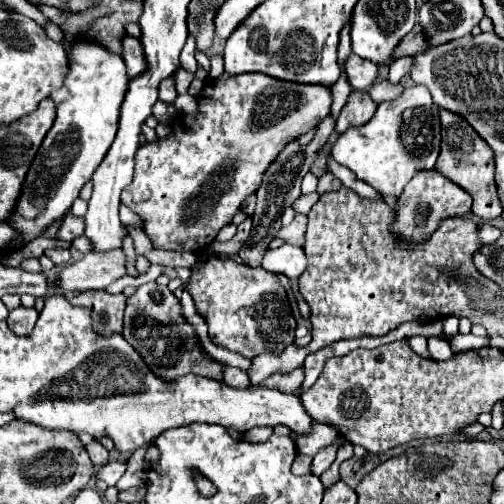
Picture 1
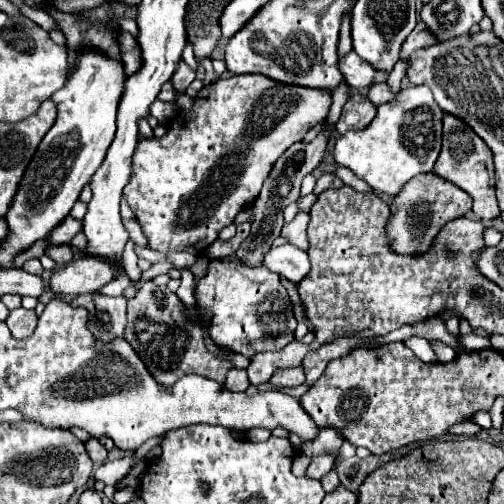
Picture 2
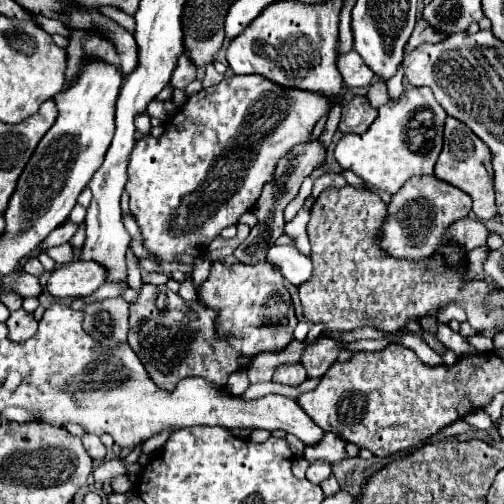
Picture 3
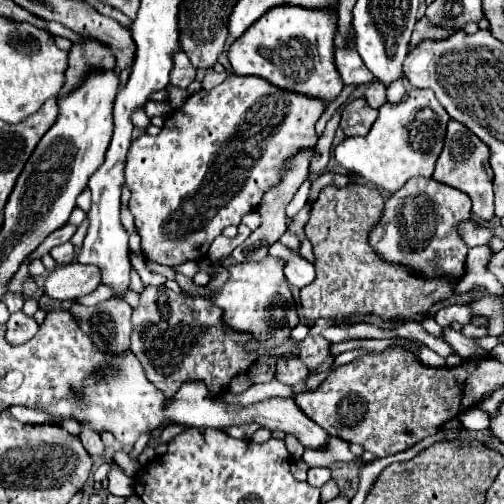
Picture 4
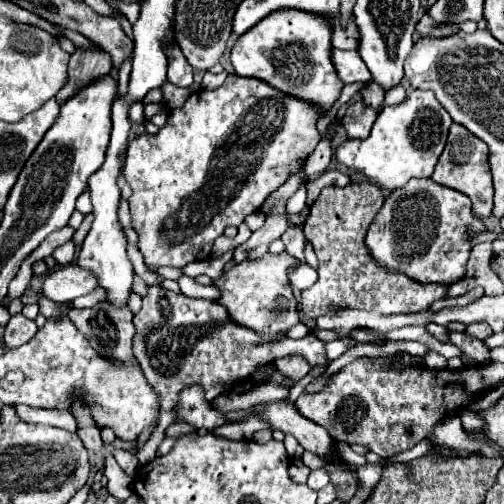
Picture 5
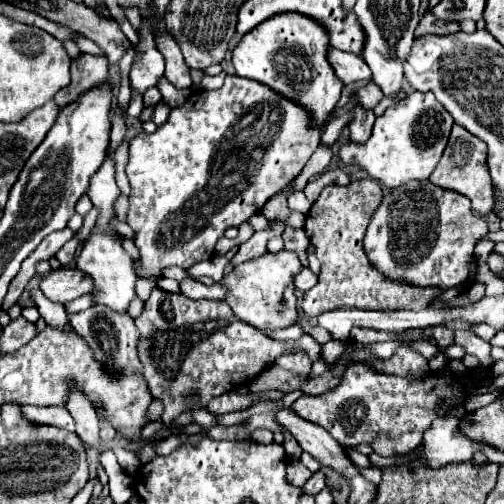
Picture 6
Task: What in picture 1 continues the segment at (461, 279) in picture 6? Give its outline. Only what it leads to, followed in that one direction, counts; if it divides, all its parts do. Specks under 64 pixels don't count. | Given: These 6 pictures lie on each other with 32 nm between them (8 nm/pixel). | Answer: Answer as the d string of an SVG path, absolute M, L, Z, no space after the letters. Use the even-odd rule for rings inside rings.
M424 170L418 172L412 182L408 182L408 188L404 188L402 196L398 198L398 206L396 210L396 232L402 238L420 242L426 240L434 230L436 224L448 216L464 216L470 212L472 206L472 198L466 190L462 190L458 184L454 184L452 180L448 180L446 176L442 176L438 170Z

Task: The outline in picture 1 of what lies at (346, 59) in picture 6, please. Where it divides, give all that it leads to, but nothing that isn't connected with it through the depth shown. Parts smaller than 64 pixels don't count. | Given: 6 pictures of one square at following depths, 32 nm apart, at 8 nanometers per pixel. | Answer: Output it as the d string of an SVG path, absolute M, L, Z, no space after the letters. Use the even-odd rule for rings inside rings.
M350 54L346 60L346 74L354 90L368 90L378 76L378 64L372 64L370 60Z

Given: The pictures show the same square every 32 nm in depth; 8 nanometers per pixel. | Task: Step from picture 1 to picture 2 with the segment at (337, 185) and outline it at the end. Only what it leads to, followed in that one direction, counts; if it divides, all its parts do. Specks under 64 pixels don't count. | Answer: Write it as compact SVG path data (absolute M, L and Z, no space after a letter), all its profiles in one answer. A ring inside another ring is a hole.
M322 174L320 178L318 178L318 182L316 182L316 188L314 188L314 192L316 194L322 194L324 190L330 190L330 188L342 188L344 184L342 184L342 180L338 178L338 176L334 176L334 174Z

